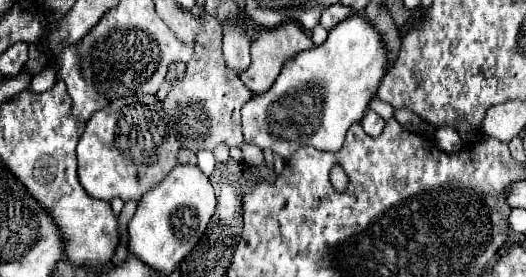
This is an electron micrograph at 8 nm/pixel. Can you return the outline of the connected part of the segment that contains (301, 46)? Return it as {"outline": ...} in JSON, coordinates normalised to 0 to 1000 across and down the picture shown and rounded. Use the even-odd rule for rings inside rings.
{"outline":[[[540,79],[536,94],[521,101],[521,108],[498,108],[490,123],[490,137],[479,152],[479,224],[475,238],[464,253],[464,267],[456,267],[456,289],[483,332],[483,339],[494,339],[494,332],[506,332],[521,289],[529,282],[532,267],[532,245],[540,231],[540,217],[563,188],[574,188],[574,181],[586,181],[593,173],[593,144],[589,130],[563,87],[563,79]]]}

